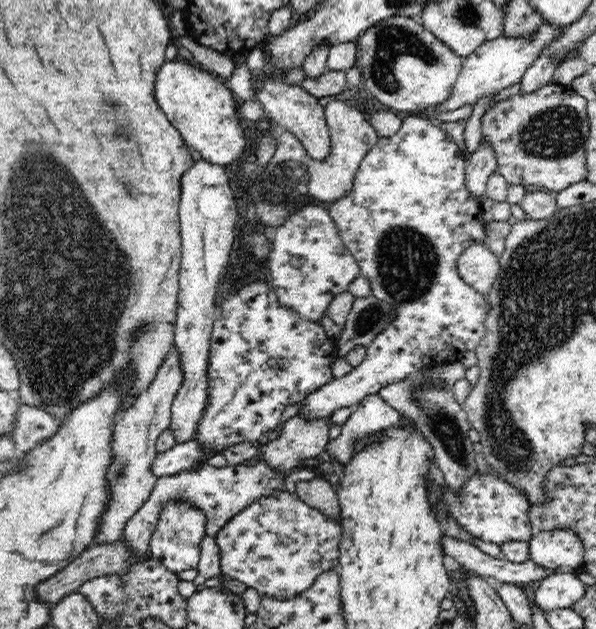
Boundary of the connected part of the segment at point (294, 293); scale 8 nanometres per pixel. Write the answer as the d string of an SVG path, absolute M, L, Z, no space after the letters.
M302 206L272 234L268 264L278 302L298 318L322 325L332 299L347 292L348 286L361 275L358 261L346 248L330 211L323 206Z

